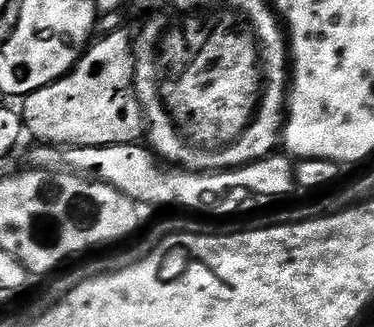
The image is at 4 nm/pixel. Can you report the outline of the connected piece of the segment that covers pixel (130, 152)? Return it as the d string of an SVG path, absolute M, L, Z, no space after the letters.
M125 143L124 145L108 145L107 147L55 147L53 145L38 145L35 146L35 151L30 155L30 163L29 166L34 169L58 169L62 168L71 173L89 173L93 178L97 179L100 183L107 183L108 185L112 185L116 189L120 189L120 193L124 193L128 198L134 200L135 203L139 205L145 205L145 203L151 203L154 207L170 207L175 203L178 207L187 207L190 211L207 211L208 214L214 215L210 217L230 217L235 214L234 206L237 203L246 203L250 198L255 195L258 199L278 199L274 201L282 201L285 195L290 195L293 191L296 191L296 184L294 181L294 164L295 160L291 158L289 154L286 153L275 153L272 155L266 155L263 159L257 159L255 163L245 163L242 167L231 167L229 169L214 169L210 171L206 171L201 175L200 172L194 171L195 169L179 169L174 165L167 165L163 160L159 159L157 155L154 154L153 151L150 150L149 146L139 145L138 143Z

